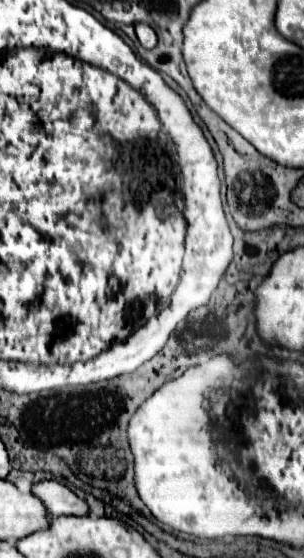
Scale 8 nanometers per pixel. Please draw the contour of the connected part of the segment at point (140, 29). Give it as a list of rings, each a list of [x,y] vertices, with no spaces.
[[[145,22],[135,24],[135,34],[137,34],[143,48],[153,48],[157,44],[157,36],[155,36],[153,28],[149,24],[145,24]]]

